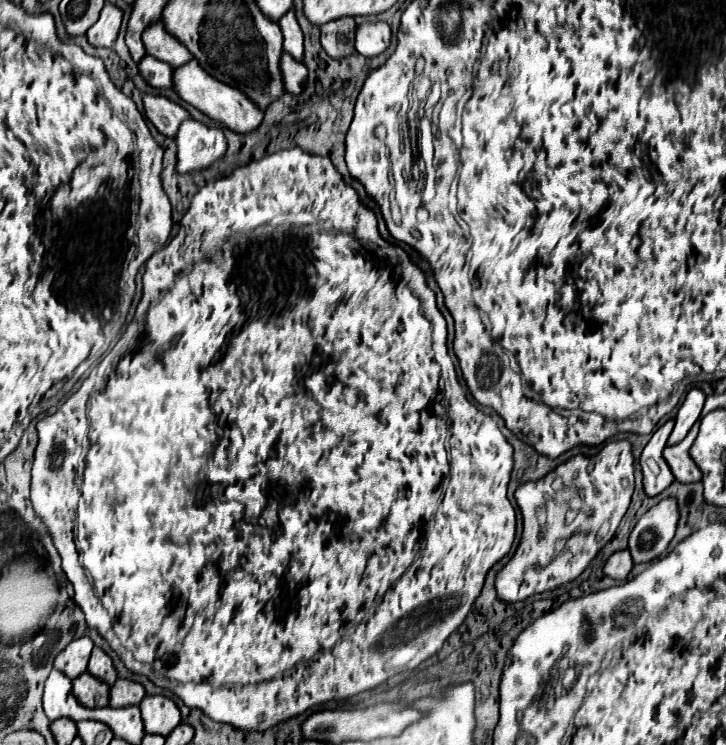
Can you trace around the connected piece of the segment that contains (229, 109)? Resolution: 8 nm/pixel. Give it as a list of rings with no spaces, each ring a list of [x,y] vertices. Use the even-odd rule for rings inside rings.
[[[188,60],[186,64],[174,68],[172,72],[172,88],[178,92],[178,96],[192,106],[196,106],[200,112],[204,112],[208,118],[224,124],[230,130],[236,132],[250,132],[252,128],[258,128],[258,124],[264,118],[264,112],[254,104],[242,90],[232,88],[230,84],[224,84],[216,78],[212,78],[208,72],[200,68],[196,60]]]

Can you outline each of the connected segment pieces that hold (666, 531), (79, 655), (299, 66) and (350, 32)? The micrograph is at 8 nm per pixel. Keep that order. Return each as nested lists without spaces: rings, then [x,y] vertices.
[[[664,498],[654,508],[650,508],[634,526],[628,540],[628,550],[636,564],[652,562],[660,558],[670,540],[674,538],[678,524],[678,504],[676,498]]]
[[[88,636],[76,638],[72,644],[68,644],[54,660],[54,668],[64,672],[68,678],[76,678],[86,670],[90,652],[92,652],[94,644]]]
[[[282,54],[282,58],[280,58],[280,72],[282,72],[282,82],[284,82],[286,92],[292,92],[292,94],[302,92],[304,76],[308,74],[308,70],[304,68],[302,62],[294,60],[288,54]]]
[[[344,16],[320,26],[322,32],[322,48],[330,58],[346,58],[356,54],[354,48],[354,32],[356,22],[352,16]]]

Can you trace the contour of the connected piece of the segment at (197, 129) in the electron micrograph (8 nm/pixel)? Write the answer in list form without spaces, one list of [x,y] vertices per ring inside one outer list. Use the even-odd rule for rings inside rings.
[[[198,120],[182,122],[176,134],[178,174],[200,172],[220,160],[226,152],[226,138],[220,128],[208,128]]]

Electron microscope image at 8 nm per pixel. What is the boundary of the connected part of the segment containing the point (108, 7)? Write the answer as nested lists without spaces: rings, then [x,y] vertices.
[[[106,2],[96,24],[86,32],[88,42],[96,48],[112,48],[120,30],[120,22],[122,22],[122,10]]]

